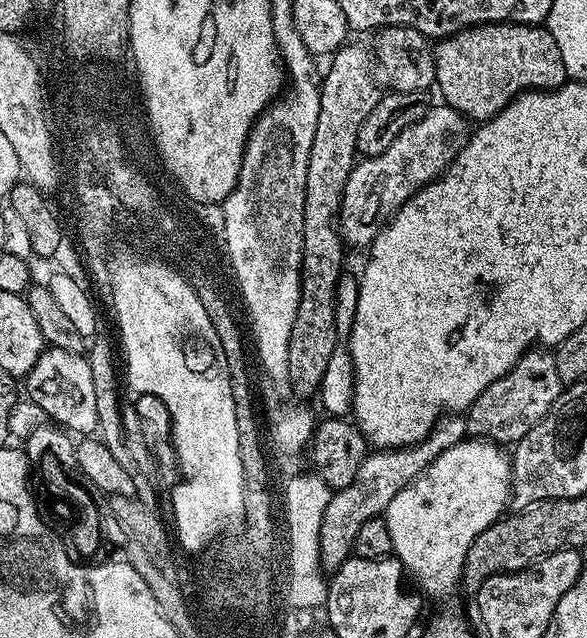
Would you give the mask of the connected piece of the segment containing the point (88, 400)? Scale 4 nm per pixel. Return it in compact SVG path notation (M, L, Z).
M46 348L39 355L35 367L31 367L28 377L24 378L23 385L29 388L28 400L43 407L46 418L61 429L73 435L93 435L98 432L94 380L91 379L88 356Z

